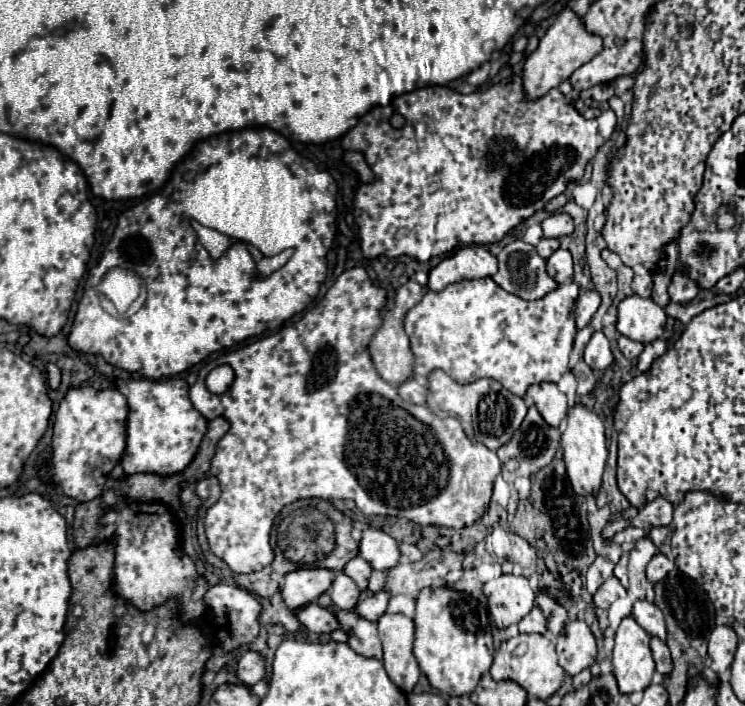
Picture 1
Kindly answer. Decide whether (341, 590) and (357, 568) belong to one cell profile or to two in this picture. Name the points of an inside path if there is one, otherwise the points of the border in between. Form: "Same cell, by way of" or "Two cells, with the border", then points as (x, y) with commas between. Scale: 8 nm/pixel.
Two cells, with the border (343, 571), (349, 578), (355, 581), (360, 591), (364, 593)

